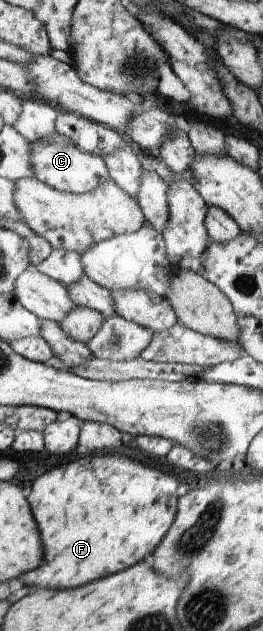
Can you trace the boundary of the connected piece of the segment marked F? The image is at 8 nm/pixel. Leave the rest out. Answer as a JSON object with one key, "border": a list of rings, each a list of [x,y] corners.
{"border":[[[124,454],[84,455],[76,462],[52,467],[32,486],[32,510],[36,510],[36,522],[40,522],[40,530],[44,530],[48,558],[44,560],[44,566],[24,574],[22,580],[30,586],[42,588],[76,588],[134,566],[158,548],[172,528],[179,510],[178,478]]]}

